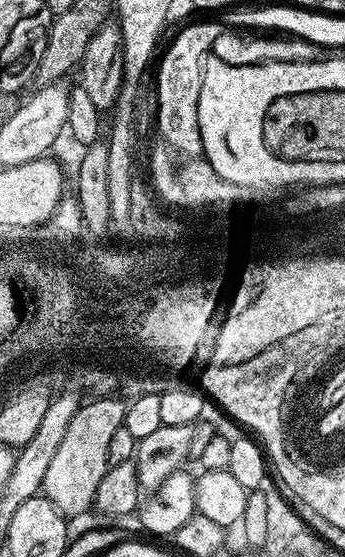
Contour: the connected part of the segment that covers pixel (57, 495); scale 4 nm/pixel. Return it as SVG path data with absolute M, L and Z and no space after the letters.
M119 398L89 399L74 414L74 422L70 422L70 430L62 438L62 446L54 453L50 467L46 470L46 478L42 495L66 518L80 516L87 508L93 507L98 490L98 482L110 467L110 438L124 423L125 401Z

